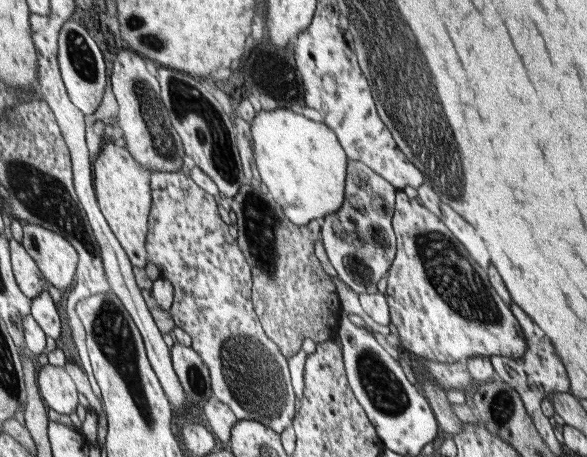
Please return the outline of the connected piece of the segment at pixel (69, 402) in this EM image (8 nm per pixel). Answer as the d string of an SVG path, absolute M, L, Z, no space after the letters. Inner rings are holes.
M37 365L37 391L45 407L57 413L73 413L77 405L77 391L69 373L61 365Z

